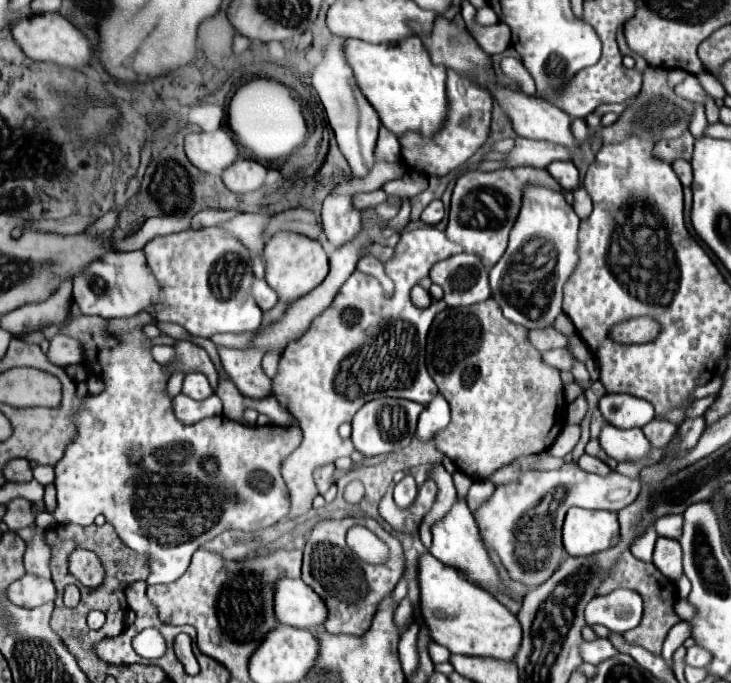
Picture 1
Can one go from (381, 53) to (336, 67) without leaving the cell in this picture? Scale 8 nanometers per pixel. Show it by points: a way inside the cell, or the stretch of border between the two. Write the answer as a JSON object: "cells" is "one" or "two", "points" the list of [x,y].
{"cells":"two","points":[[347,39],[345,43],[347,63],[354,71],[354,76],[360,90],[362,90],[364,96],[367,96],[368,102],[372,104],[377,112]]}

